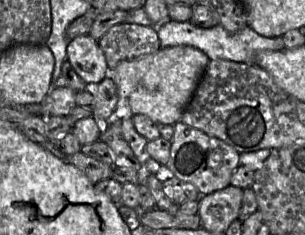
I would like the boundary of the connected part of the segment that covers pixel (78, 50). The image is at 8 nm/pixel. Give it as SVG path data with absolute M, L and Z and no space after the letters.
M89 34L79 35L67 45L67 59L87 84L98 84L108 76L108 65L97 40Z

